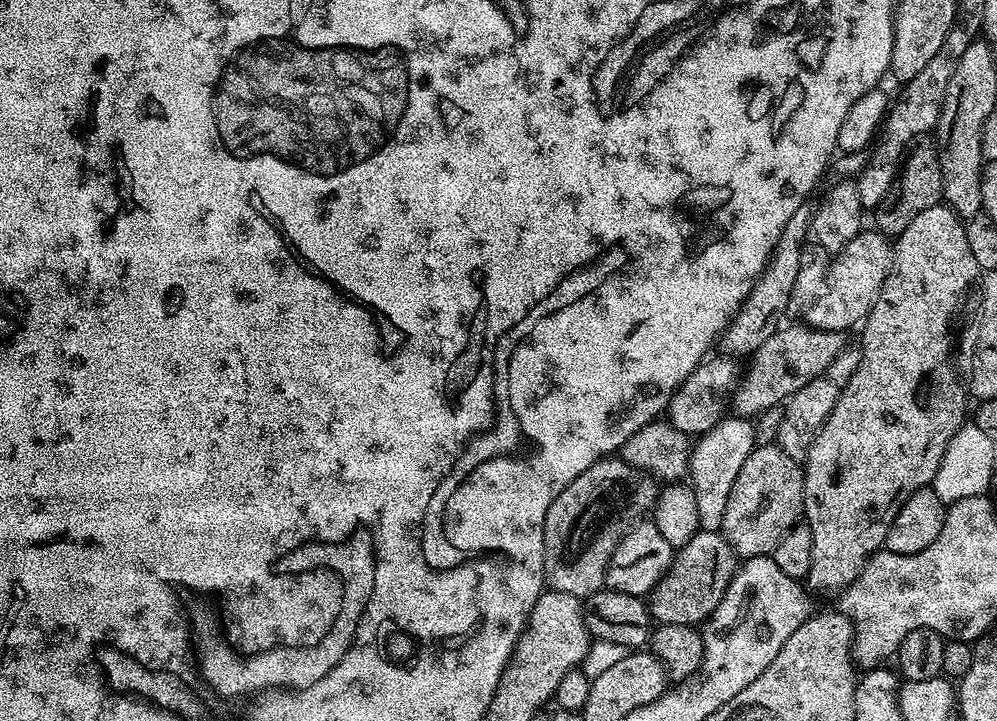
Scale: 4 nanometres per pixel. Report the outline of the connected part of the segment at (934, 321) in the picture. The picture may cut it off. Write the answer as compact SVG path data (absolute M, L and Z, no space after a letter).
M943 202L930 206L930 210L922 210L922 214L918 214L918 218L914 218L914 222L910 222L910 226L906 226L906 230L902 230L900 235L895 237L892 250L892 268L884 280L884 285L880 288L874 306L868 311L868 317L862 322L864 333L858 340L858 346L862 350L862 363L858 366L858 374L854 374L854 378L850 378L850 382L846 382L846 386L840 390L840 397L834 410L818 430L818 434L810 446L810 454L804 459L802 465L804 470L804 511L802 516L810 526L810 534L812 535L812 557L806 578L814 578L814 582L818 580L816 582L818 586L824 586L830 580L836 580L836 576L832 576L832 574L828 576L828 574L824 574L824 568L820 568L820 566L824 566L824 558L834 560L834 562L826 562L828 566L832 566L832 564L836 566L836 560L842 566L850 566L848 576L846 576L846 568L842 568L844 570L842 580L858 579L869 560L884 548L884 539L898 514L898 510L919 488L929 487L933 483L935 475L938 474L941 466L938 463L938 458L944 458L942 446L948 446L944 426L948 424L948 420L952 420L950 414L954 410L954 406L950 408L948 394L952 392L950 388L954 388L954 382L957 380L954 368L946 368L946 354L954 354L954 338L952 342L950 326L952 319L956 316L956 311L960 308L960 303L964 300L964 295L968 292L968 287L975 282L976 275L980 273L981 268L978 266L978 262L974 262L970 242L966 242L964 220L953 208L949 208Z

